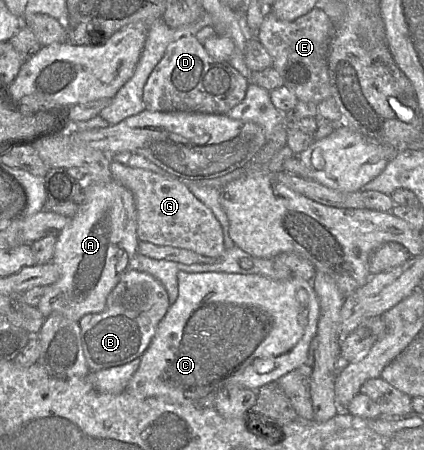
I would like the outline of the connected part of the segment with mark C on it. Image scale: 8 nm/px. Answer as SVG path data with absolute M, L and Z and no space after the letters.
M182 271L177 274L177 281L178 298L160 321L124 391L142 398L154 397L212 407L215 396L223 388L258 390L306 363L320 317L318 297L310 281L297 276L273 280L250 274Z

